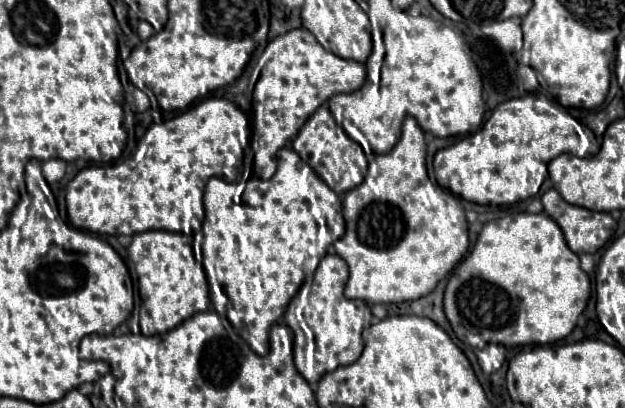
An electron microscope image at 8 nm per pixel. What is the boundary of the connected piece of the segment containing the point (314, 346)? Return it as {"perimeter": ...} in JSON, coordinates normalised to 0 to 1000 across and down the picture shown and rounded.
{"perimeter":[[[539,623],[520,627],[510,642],[507,667],[488,689],[470,725],[454,772],[456,792],[469,819],[472,900],[498,951],[507,951],[507,936],[520,912],[531,912],[539,897],[565,892],[565,882],[571,882],[581,863],[578,814],[594,794],[594,757],[582,738],[555,735],[549,725],[552,691],[555,647]]]}

